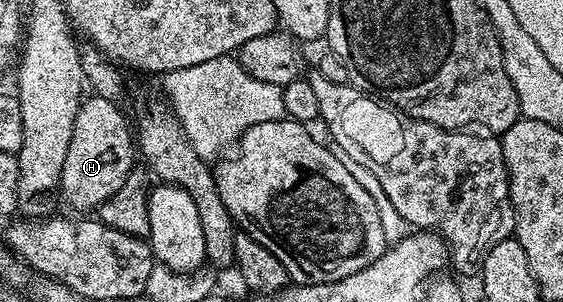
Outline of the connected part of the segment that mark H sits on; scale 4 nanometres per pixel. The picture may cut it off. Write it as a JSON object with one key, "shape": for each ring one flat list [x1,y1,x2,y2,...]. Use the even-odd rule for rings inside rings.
{"shape":[[97,94,83,99,82,105,78,107,78,113,74,119,72,126,72,142,68,142,68,154,64,157,64,170,62,171,62,183,60,192,66,195,66,200,74,208,79,208,79,213,86,214,89,210,96,210,106,201,112,194,116,194,116,190,120,190,120,186,124,186,124,178,128,178,130,172,135,171,134,156,136,160,136,144,132,139,132,128,122,117,120,109,114,105,113,99]]}

